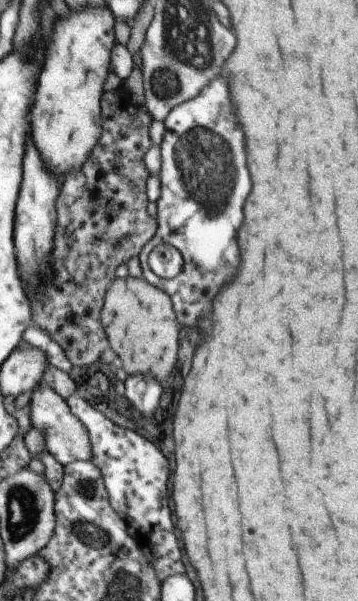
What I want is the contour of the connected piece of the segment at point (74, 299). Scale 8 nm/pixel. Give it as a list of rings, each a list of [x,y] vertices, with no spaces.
[[[107,90],[102,93],[101,117],[103,133],[89,154],[89,159],[79,170],[66,172],[60,177],[60,192],[55,202],[57,221],[49,257],[53,276],[44,276],[39,287],[25,291],[33,325],[50,334],[52,341],[60,345],[66,358],[76,367],[100,361],[100,354],[109,347],[101,323],[105,294],[116,279],[117,267],[138,257],[143,246],[157,231],[157,221],[147,213],[149,201],[146,192],[149,175],[143,163],[144,155],[152,147],[149,128],[154,120],[145,105],[132,103],[129,95],[124,93],[108,93]]]

